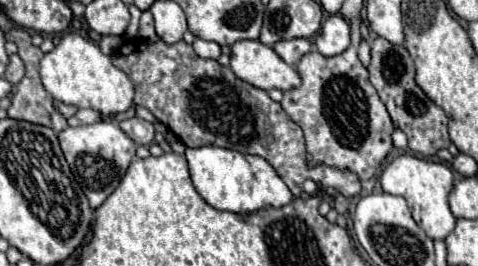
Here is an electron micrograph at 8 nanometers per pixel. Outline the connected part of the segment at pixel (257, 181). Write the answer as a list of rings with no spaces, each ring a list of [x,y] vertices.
[[[204,145],[194,149],[186,147],[186,161],[190,169],[190,179],[200,197],[220,211],[254,213],[262,207],[282,207],[294,199],[274,167],[258,155],[240,153],[216,145]]]

